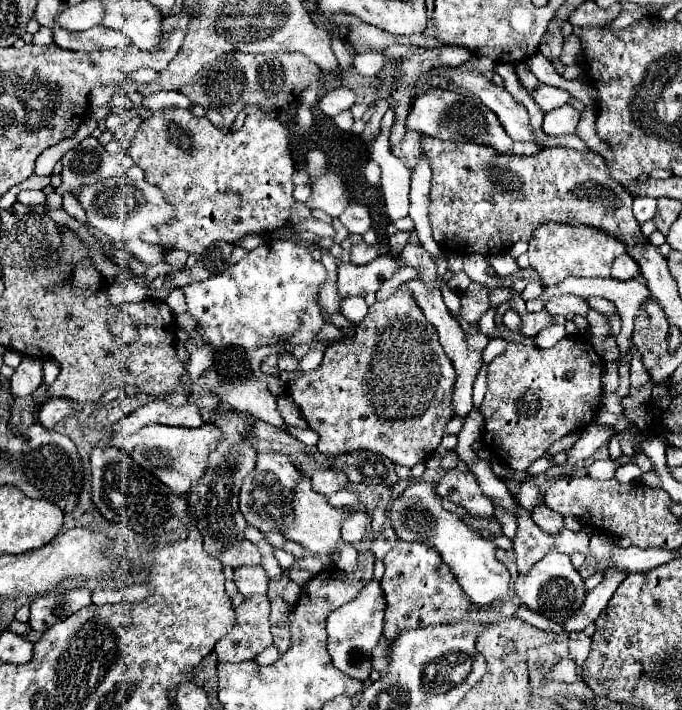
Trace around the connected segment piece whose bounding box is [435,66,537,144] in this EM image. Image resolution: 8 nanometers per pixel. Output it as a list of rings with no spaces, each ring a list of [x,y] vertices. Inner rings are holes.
[[[437,66],[435,70],[439,72],[439,76],[445,76],[447,80],[453,80],[453,82],[465,86],[477,98],[481,98],[483,104],[497,114],[503,128],[507,130],[507,134],[513,140],[525,140],[525,142],[535,142],[537,144],[533,128],[529,124],[527,108],[521,102],[517,102],[505,88],[495,86],[485,76],[473,74],[473,72],[465,70],[463,66],[457,66],[457,68]]]

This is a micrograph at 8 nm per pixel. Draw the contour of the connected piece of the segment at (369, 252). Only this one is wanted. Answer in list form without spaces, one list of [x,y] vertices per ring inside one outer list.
[[[359,242],[359,244],[355,244],[355,246],[351,248],[351,264],[357,264],[357,266],[369,264],[369,262],[375,260],[377,256],[379,256],[377,248],[375,248],[375,246],[369,246],[369,244],[365,244],[365,242]]]

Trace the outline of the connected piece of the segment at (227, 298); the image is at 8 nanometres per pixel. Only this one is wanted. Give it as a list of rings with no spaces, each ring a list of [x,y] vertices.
[[[291,240],[267,242],[251,252],[223,274],[211,276],[201,284],[181,288],[187,300],[187,312],[197,320],[203,342],[213,348],[241,346],[245,350],[265,346],[267,338],[289,340],[299,332],[305,304],[315,302],[319,286],[327,272],[313,260],[309,250]]]

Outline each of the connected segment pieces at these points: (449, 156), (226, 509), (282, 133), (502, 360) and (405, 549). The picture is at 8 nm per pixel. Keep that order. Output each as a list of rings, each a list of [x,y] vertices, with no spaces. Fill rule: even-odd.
[[[421,136],[421,148],[433,170],[429,194],[433,238],[451,252],[465,252],[459,256],[499,254],[517,240],[529,242],[533,232],[551,220],[603,228],[625,240],[627,252],[647,244],[631,210],[633,196],[623,184],[611,180],[599,154],[543,148],[535,156],[503,156],[485,144],[443,142],[431,136]]]
[[[237,414],[219,416],[215,426],[223,430],[223,438],[219,446],[215,448],[215,452],[211,454],[209,468],[205,470],[203,478],[187,494],[191,508],[195,508],[197,528],[203,534],[205,550],[211,556],[217,556],[225,548],[239,544],[243,540],[243,530],[247,522],[239,510],[239,488],[241,488],[243,478],[255,468],[255,456],[257,456],[257,450],[253,448],[253,444],[245,440],[247,424]]]
[[[169,108],[157,110],[151,118],[143,120],[129,154],[137,166],[145,170],[145,180],[159,186],[165,200],[175,206],[175,218],[159,226],[161,246],[167,250],[185,250],[201,254],[211,242],[239,242],[247,234],[271,232],[287,224],[295,198],[293,198],[293,172],[295,162],[289,152],[289,132],[275,118],[261,118],[251,114],[237,132],[223,132],[207,118],[197,118],[189,110]]]
[[[567,336],[545,350],[523,342],[509,344],[509,348],[489,364],[487,372],[487,394],[479,408],[485,416],[485,446],[495,456],[499,456],[511,470],[527,470],[537,458],[545,454],[545,450],[553,442],[591,424],[591,420],[597,416],[601,408],[601,372],[603,360],[597,356],[597,352],[585,336]]]
[[[397,540],[383,562],[385,574],[381,578],[381,588],[387,600],[385,628],[383,640],[377,644],[373,652],[373,668],[381,674],[387,670],[385,652],[387,648],[391,648],[391,642],[395,640],[395,636],[399,636],[399,632],[409,628],[427,628],[431,624],[459,622],[471,608],[471,600],[467,600],[459,584],[455,584],[455,576],[451,576],[451,570],[448,567],[441,568],[441,556],[437,556],[437,552],[427,544]]]

